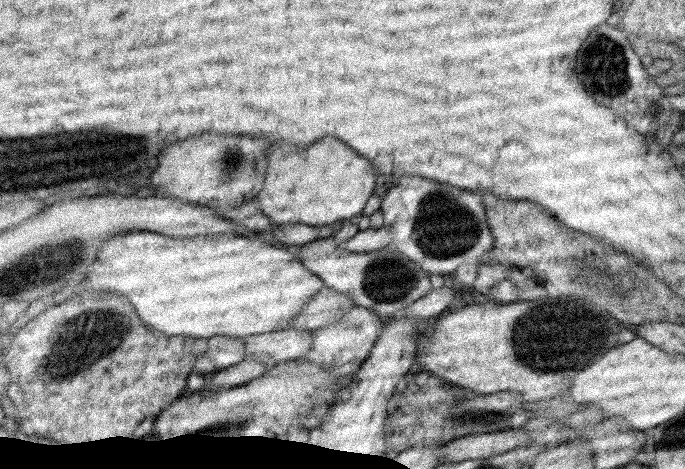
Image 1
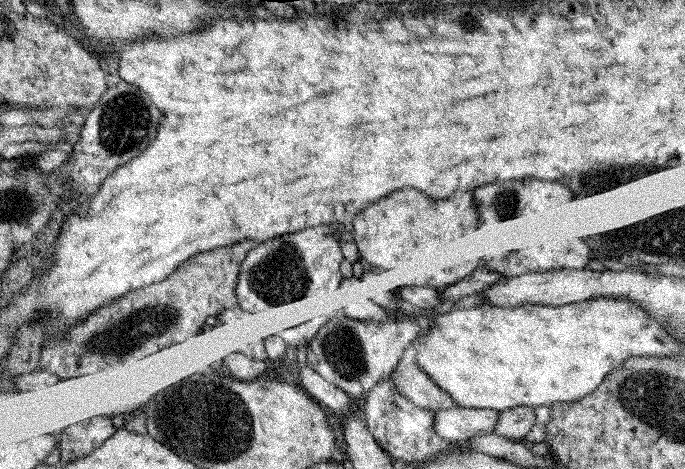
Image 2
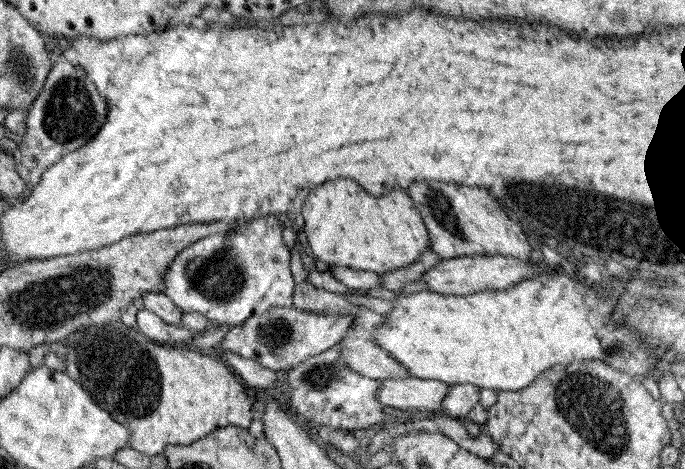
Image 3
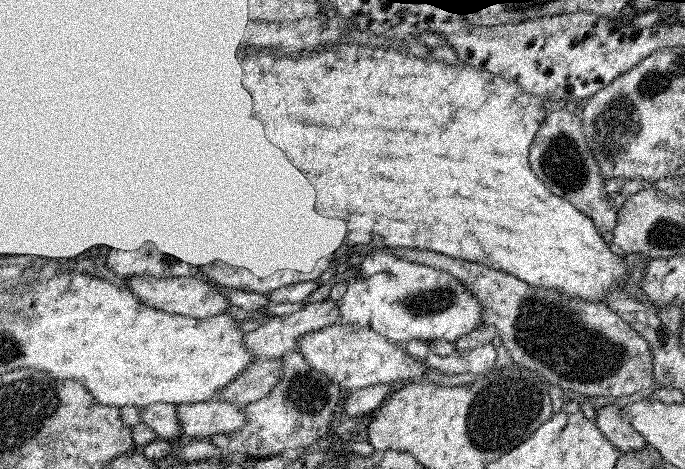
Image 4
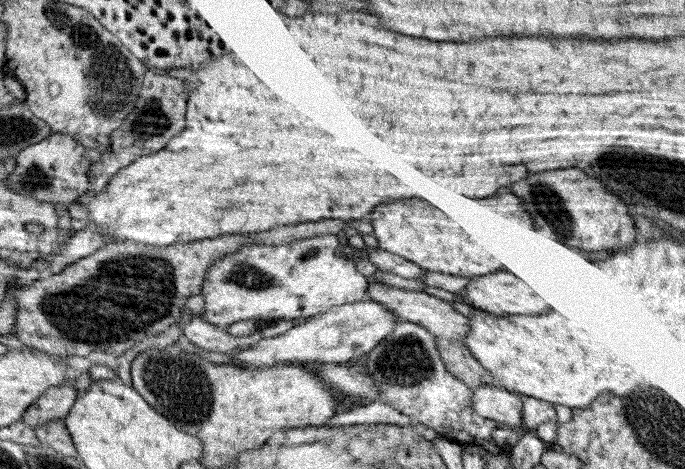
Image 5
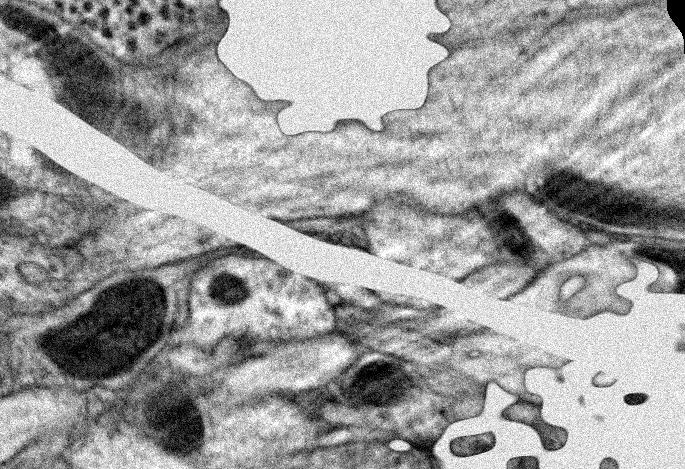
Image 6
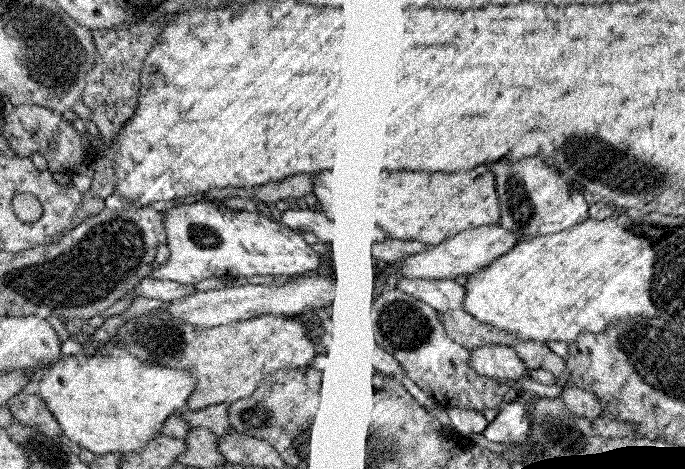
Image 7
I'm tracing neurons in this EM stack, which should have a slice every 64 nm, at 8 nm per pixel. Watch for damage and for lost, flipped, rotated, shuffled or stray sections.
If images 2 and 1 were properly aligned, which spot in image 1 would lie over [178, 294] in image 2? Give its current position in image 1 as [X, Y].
[555, 243]

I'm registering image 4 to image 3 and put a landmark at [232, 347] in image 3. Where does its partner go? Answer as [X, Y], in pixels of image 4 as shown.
[400, 367]

